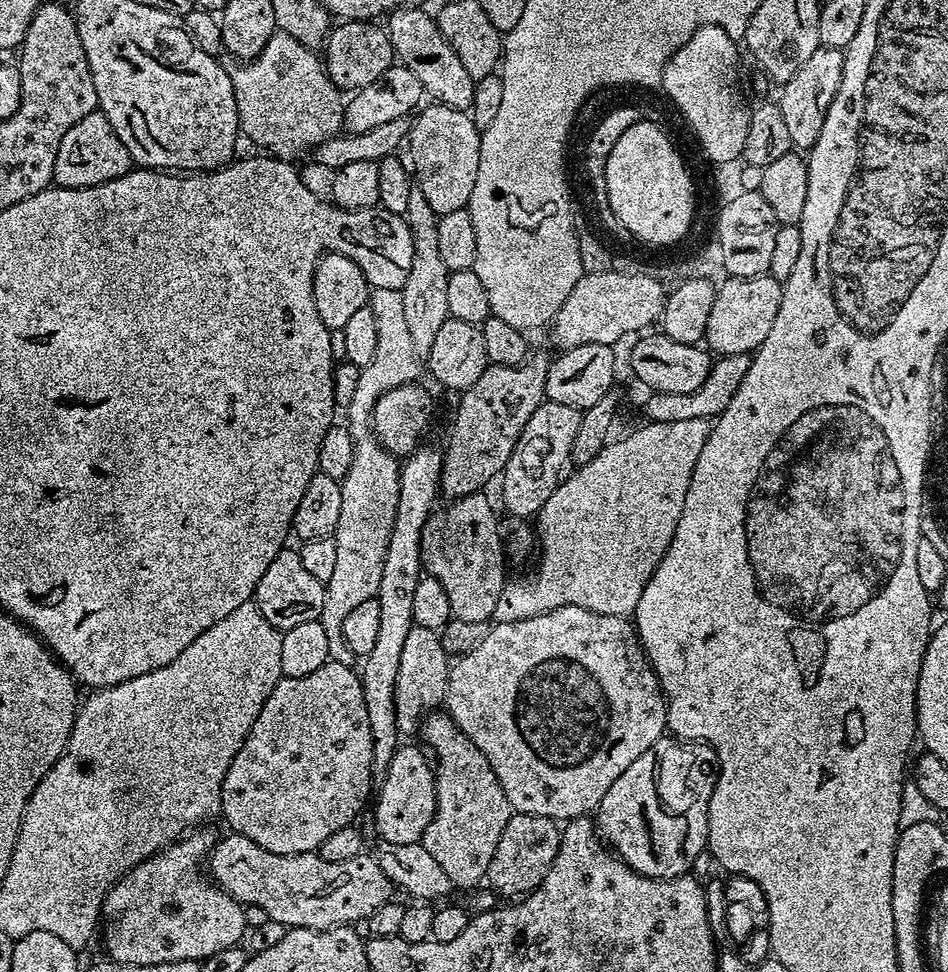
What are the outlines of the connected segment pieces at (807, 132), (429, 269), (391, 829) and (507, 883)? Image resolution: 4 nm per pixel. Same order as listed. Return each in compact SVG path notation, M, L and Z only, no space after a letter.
M820 47L802 62L802 67L780 89L778 103L782 110L782 118L790 134L793 149L810 150L822 132L822 122L826 122L826 110L834 100L834 94L842 82L842 66L844 54L839 48Z
M413 186L410 190L410 206L406 213L408 229L414 238L414 262L410 264L410 278L400 288L403 301L403 314L406 317L407 331L414 342L414 354L426 358L430 354L430 346L434 346L434 338L442 322L449 318L446 302L446 286L448 267L442 262L442 254L438 251L438 217L426 202L422 190Z
M397 748L386 770L386 778L379 781L374 804L376 800L376 828L383 842L415 844L423 841L426 826L430 826L436 813L436 773L429 757L417 748Z
M515 813L510 822L506 822L506 830L502 830L502 839L498 842L498 850L494 850L494 858L490 858L487 887L500 898L520 898L535 890L542 878L546 878L546 870L550 870L558 854L561 831L557 821L545 816Z

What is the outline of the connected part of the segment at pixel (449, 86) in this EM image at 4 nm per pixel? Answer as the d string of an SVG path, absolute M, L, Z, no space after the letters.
M398 8L395 12L387 13L386 31L395 59L414 70L429 101L445 104L459 112L468 112L474 102L477 77L472 76L466 66L462 66L462 58L458 58L448 39L441 34L435 19L431 15L427 16L422 8Z

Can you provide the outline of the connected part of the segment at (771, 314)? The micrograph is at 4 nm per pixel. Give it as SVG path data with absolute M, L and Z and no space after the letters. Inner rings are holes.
M767 274L750 278L728 276L724 281L719 281L714 306L710 310L710 319L706 321L703 343L717 357L749 355L755 352L762 346L762 342L766 342L770 326L774 326L774 318L778 318L778 306L782 306L783 289L781 281Z

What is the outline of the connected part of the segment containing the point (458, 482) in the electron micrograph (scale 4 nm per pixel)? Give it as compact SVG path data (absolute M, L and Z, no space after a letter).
M533 355L523 364L493 364L466 391L459 393L456 413L448 444L443 445L444 465L440 478L441 493L448 498L475 496L485 491L492 479L503 473L510 454L526 426L530 414L538 410L546 399L544 387L550 363L549 357Z

